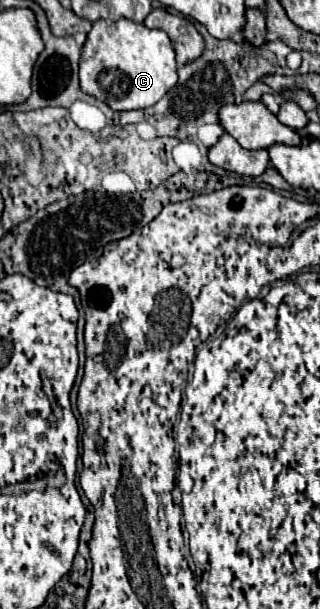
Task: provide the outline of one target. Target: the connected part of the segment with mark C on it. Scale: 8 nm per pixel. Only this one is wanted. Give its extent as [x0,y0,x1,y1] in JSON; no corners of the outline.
[79,18,177,110]

